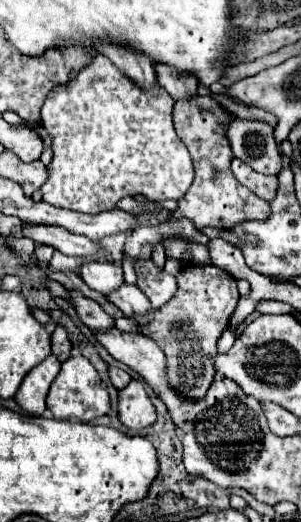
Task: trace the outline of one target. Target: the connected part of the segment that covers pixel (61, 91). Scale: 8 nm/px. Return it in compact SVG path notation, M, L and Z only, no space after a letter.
M97 53L75 79L51 89L41 107L41 125L49 133L53 149L49 179L41 187L43 201L77 213L101 213L115 209L123 197L143 195L149 201L183 199L193 181L193 163L187 147L173 129L173 103L175 101L161 87L143 93L143 89L121 75L107 57Z

